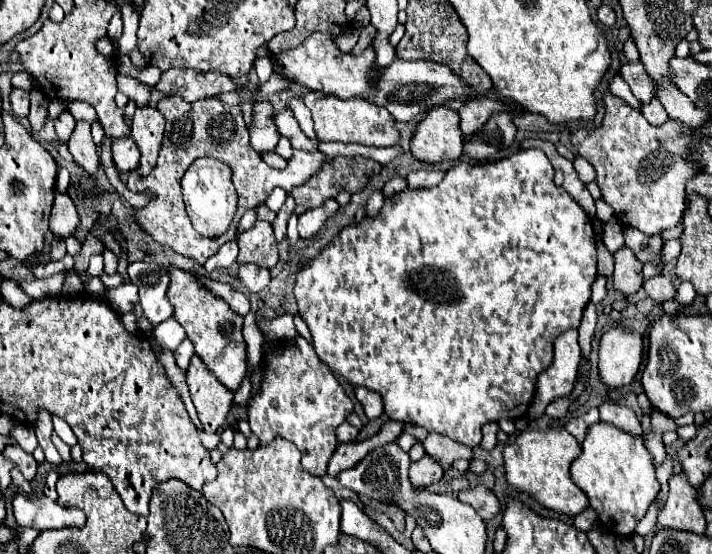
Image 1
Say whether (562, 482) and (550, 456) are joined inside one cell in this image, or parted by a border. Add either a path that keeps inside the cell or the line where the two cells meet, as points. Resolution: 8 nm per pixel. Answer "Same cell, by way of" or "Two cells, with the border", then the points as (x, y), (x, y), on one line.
Same cell, by way of (556, 469)

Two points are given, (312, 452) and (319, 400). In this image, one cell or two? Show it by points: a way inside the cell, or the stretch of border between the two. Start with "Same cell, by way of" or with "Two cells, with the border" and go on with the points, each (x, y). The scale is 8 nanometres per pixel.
Same cell, by way of (317, 434), (323, 422)

